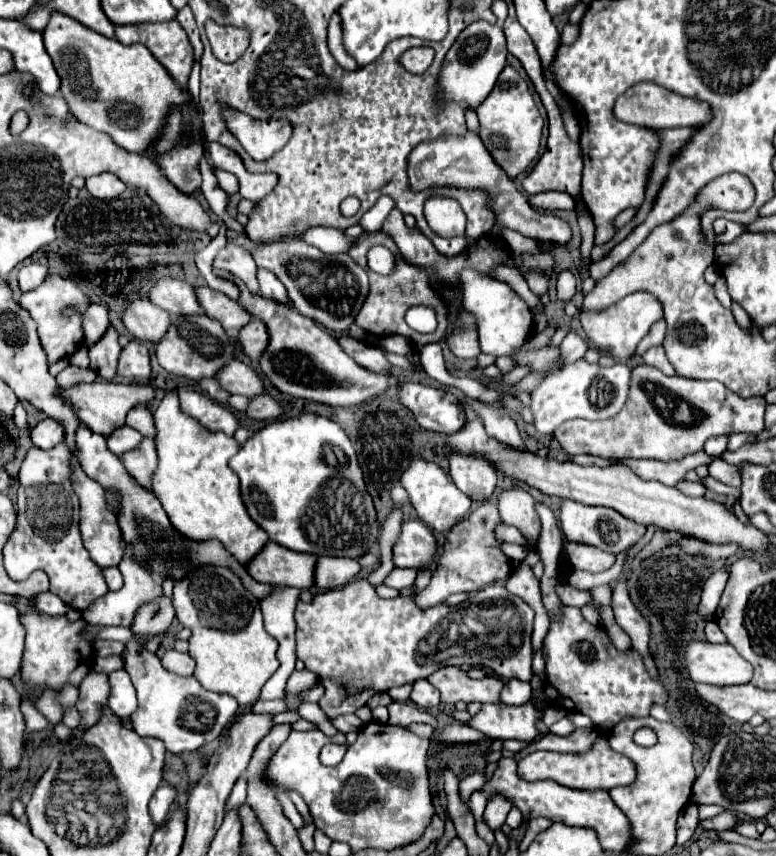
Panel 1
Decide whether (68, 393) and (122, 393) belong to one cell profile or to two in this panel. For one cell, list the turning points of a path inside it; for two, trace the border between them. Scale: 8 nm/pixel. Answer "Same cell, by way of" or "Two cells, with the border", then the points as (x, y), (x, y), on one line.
Same cell, by way of (95, 399)

